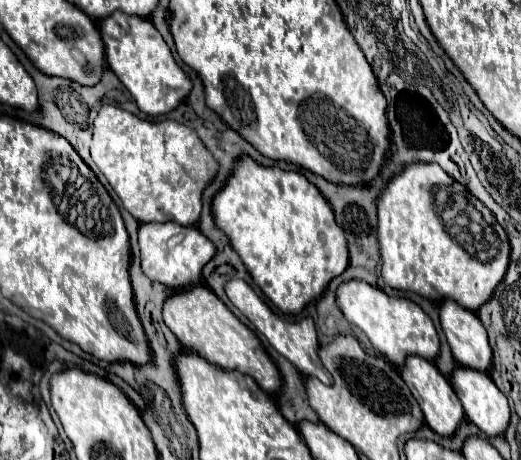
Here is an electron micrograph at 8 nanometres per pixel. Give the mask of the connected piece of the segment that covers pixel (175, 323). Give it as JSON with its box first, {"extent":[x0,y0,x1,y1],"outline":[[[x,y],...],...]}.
{"extent":[163,284,281,394],"outline":[[[195,284],[171,294],[163,304],[163,320],[185,350],[199,352],[223,370],[239,370],[241,374],[251,376],[267,394],[275,394],[281,388],[279,370],[267,356],[259,338],[241,324],[205,284]]]}

